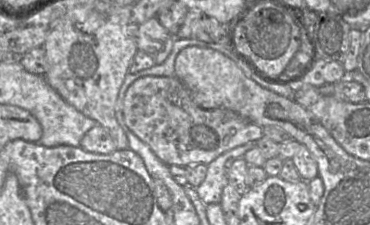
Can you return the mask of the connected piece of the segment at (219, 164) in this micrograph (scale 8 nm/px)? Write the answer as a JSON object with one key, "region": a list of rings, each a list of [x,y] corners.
{"region":[[[248,142],[242,146],[229,150],[207,165],[207,174],[204,181],[196,187],[199,198],[207,205],[219,204],[223,188],[228,184],[228,162],[243,155],[256,147],[256,142]]]}

